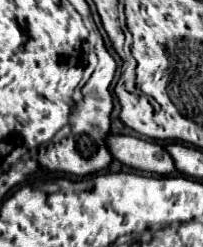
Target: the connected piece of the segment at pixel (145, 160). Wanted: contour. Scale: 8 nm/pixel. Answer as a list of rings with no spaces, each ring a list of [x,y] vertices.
[[[109,133],[105,137],[105,143],[109,147],[111,157],[131,169],[147,171],[155,175],[175,173],[173,159],[157,143],[151,143],[139,137],[131,137],[131,135],[115,135],[115,133]]]

